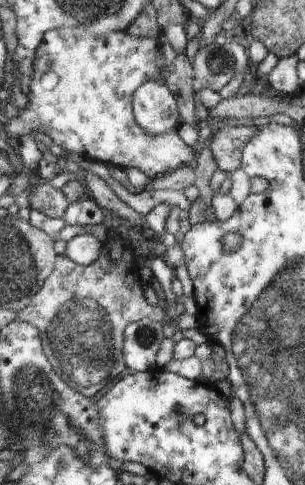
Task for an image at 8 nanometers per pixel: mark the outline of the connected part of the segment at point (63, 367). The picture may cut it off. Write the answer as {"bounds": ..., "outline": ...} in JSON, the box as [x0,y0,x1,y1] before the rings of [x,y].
{"bounds":[17,214,166,398],"outline":[[[108,214],[111,222],[110,236],[103,243],[99,258],[89,266],[79,265],[68,259],[65,255],[58,255],[54,266],[54,272],[42,284],[41,290],[34,296],[33,302],[19,312],[17,321],[29,322],[35,325],[43,337],[43,348],[53,356],[55,368],[58,368],[59,376],[64,377],[71,384],[80,387],[79,394],[93,398],[97,390],[105,388],[109,382],[113,382],[123,370],[125,360],[123,358],[124,330],[133,321],[149,319],[163,323],[166,318],[161,306],[145,302],[143,298],[143,282],[139,276],[137,260],[133,254],[133,248],[125,242],[115,230],[115,226],[121,223],[117,216]]]}

